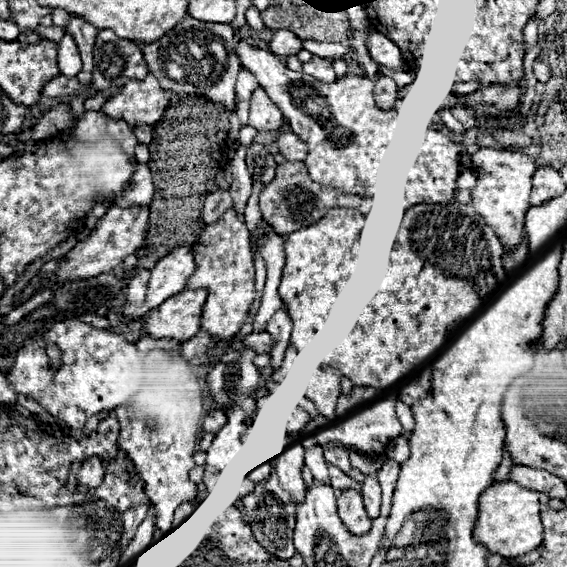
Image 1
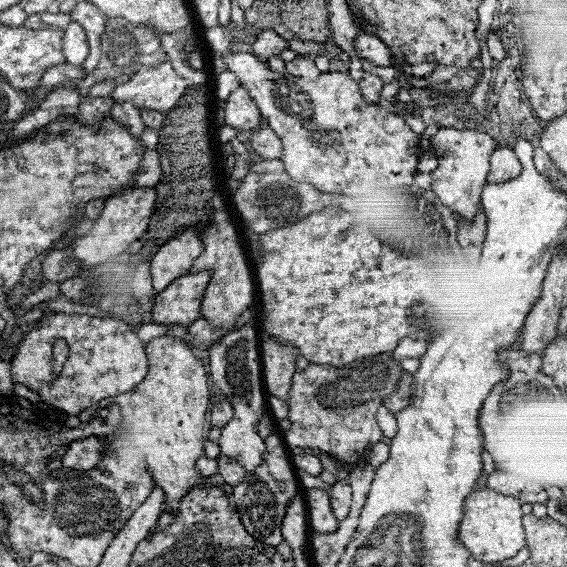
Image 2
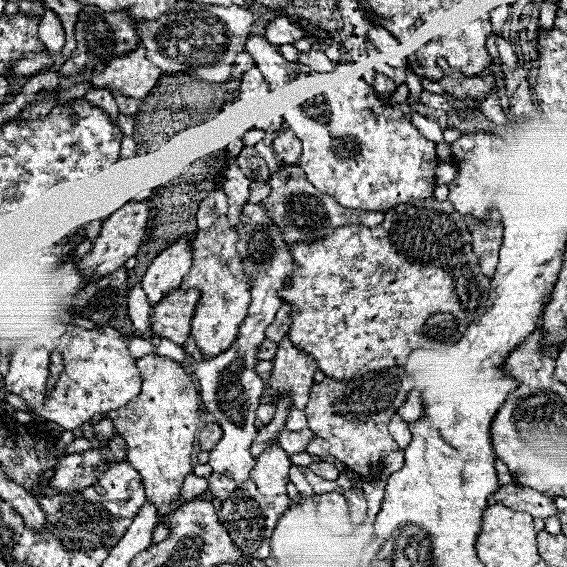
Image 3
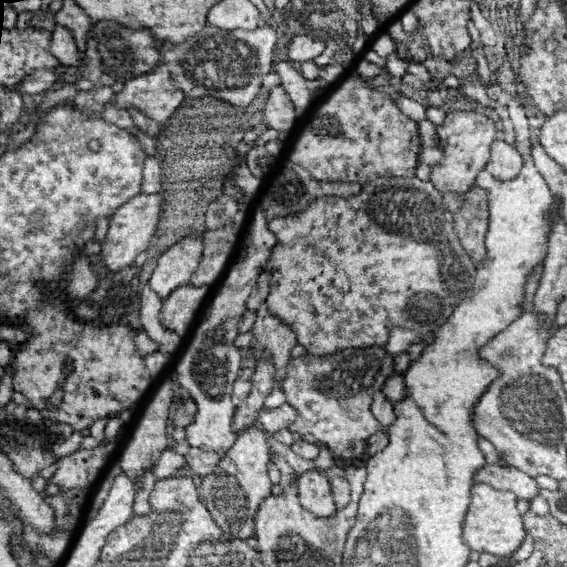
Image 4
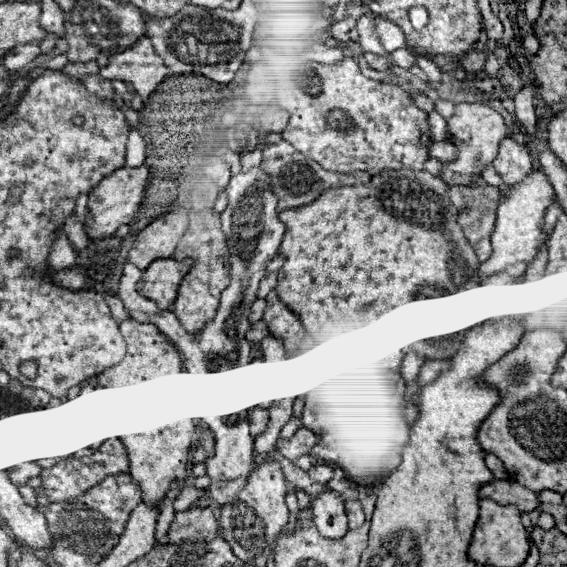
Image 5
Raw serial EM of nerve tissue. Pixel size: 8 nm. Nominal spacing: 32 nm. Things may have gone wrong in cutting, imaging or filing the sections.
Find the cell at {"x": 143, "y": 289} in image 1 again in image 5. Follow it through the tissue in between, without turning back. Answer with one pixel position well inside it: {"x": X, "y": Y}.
{"x": 216, "y": 358}

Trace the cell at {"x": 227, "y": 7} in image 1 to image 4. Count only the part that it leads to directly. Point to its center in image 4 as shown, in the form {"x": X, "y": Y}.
{"x": 236, "y": 12}

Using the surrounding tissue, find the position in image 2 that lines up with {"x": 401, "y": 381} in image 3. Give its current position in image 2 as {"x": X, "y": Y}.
{"x": 388, "y": 369}

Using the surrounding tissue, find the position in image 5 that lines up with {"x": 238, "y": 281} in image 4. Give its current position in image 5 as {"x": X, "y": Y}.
{"x": 247, "y": 273}

